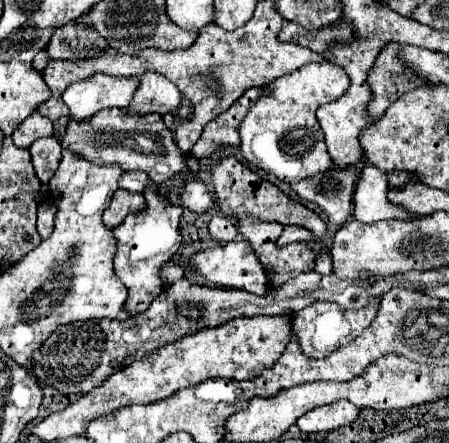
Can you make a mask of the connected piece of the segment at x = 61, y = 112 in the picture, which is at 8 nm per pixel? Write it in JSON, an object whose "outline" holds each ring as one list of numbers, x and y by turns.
{"outline":[[48,98,46,102,42,102,38,108,36,108,36,112,38,114,42,114,42,116,46,116,46,118,50,118,52,122,56,122,56,120,60,120,62,116,66,116,68,114,68,106,60,100,60,98]]}

